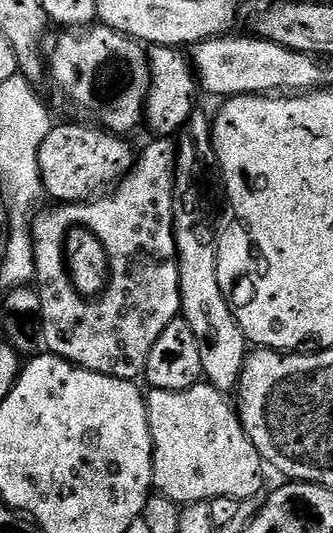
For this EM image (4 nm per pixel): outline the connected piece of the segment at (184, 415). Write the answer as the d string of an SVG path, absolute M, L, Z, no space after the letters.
M201 381L195 387L185 391L158 391L152 389L147 392L148 420L150 421L150 433L152 434L152 486L159 494L165 495L166 498L178 505L185 503L208 503L214 499L234 499L239 501L259 495L265 490L264 471L266 472L266 464L260 458L258 449L254 449L250 437L245 433L244 426L240 423L237 408L233 404L231 407L224 399L227 399L225 392L220 391L217 387L213 387L207 381Z

